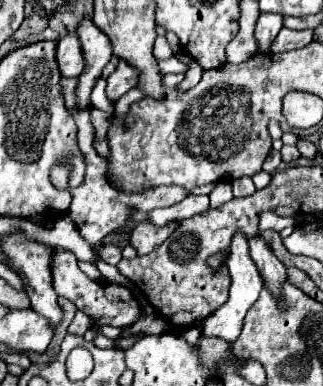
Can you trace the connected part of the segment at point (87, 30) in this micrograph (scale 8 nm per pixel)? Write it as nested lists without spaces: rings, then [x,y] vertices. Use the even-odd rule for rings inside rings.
[[[83,20],[79,24],[77,34],[87,64],[83,72],[77,76],[79,82],[75,88],[75,106],[77,110],[85,110],[91,106],[91,90],[95,82],[99,80],[105,64],[111,60],[111,42],[91,20]]]

